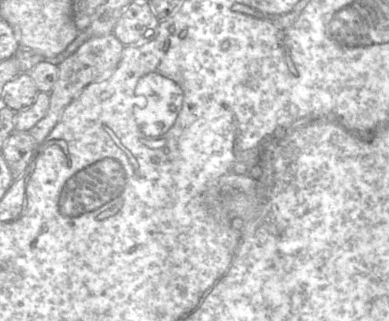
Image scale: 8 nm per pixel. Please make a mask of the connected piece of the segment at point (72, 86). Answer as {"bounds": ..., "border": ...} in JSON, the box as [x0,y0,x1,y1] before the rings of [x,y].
{"bounds":[28,33,124,143],"border":[[[111,33],[90,37],[70,56],[58,64],[58,76],[49,94],[50,104],[47,114],[28,133],[34,142],[42,143],[58,123],[65,108],[89,84],[110,76],[118,66],[124,45]]]}

